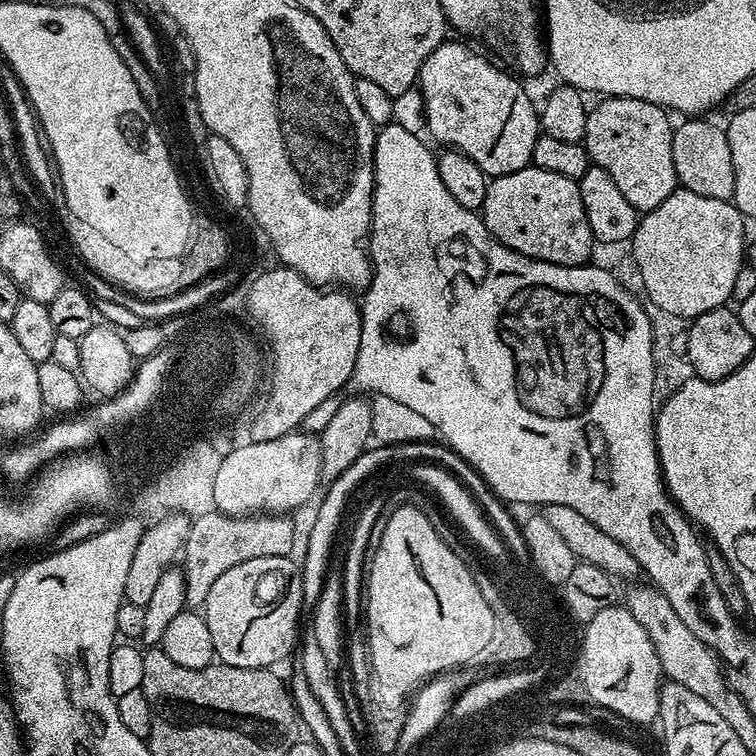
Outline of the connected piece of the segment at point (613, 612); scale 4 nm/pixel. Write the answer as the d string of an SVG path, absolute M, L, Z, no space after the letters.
M626 606L602 610L588 627L588 643L582 656L582 674L596 696L595 707L605 708L632 724L653 723L660 715L662 673L654 644L646 630L638 626L634 614Z

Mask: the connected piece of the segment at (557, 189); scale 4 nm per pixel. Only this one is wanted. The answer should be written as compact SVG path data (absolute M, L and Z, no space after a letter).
M529 166L514 174L491 177L488 180L482 215L492 237L518 254L526 254L535 260L558 266L578 266L589 263L593 259L594 241L590 222L586 222L586 210L582 206L580 185L570 178L562 178L562 174L553 174L551 170Z

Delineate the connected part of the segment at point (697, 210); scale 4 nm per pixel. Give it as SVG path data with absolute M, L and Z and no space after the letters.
M677 187L670 198L662 202L662 206L654 206L654 210L643 213L639 217L630 247L636 272L644 283L643 295L646 300L648 295L647 303L653 309L661 308L668 316L681 316L684 322L706 314L706 310L725 307L732 300L738 270L746 264L744 224L746 225L746 217L736 209L732 200L702 198L702 194L694 194L681 187Z

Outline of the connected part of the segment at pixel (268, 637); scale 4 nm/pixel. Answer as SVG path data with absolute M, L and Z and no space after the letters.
M291 555L250 558L250 562L241 562L226 570L210 586L202 615L206 626L210 626L210 638L214 638L219 663L271 669L276 666L272 664L287 661L293 655L298 644L296 627L300 624L300 610L305 605L302 568L292 559Z

